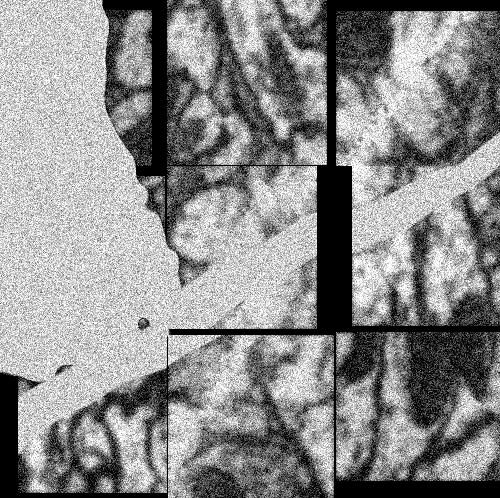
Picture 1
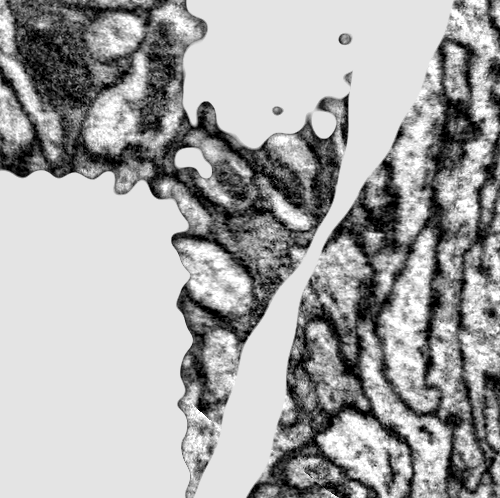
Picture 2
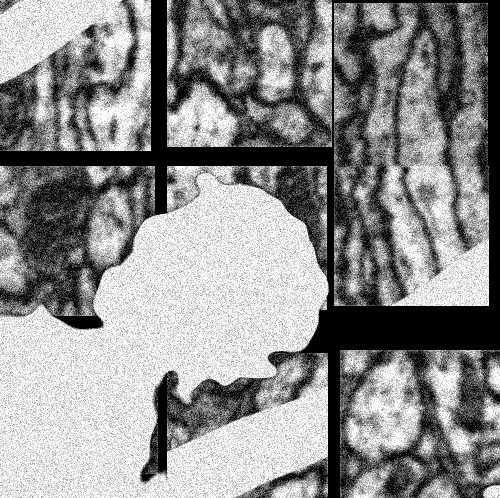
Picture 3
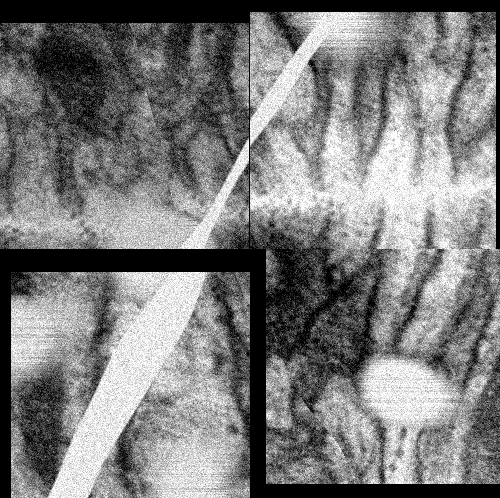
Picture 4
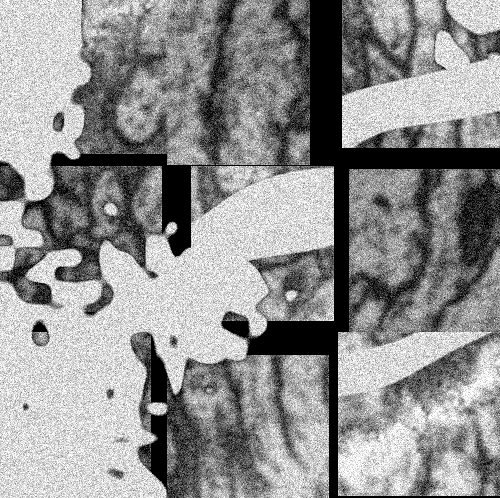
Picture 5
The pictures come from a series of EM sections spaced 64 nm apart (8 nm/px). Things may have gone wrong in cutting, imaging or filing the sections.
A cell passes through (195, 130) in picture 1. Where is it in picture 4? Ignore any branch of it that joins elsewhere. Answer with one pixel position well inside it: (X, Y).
(214, 173)

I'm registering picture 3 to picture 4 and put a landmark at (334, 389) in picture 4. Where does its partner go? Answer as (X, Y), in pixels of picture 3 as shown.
(205, 80)

